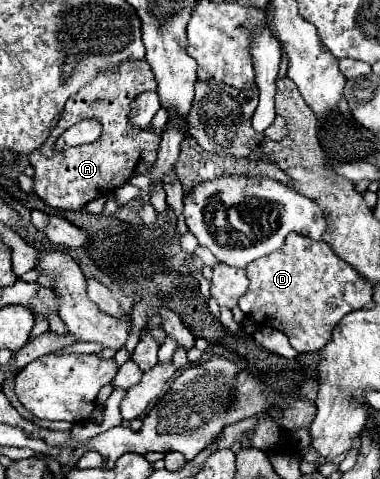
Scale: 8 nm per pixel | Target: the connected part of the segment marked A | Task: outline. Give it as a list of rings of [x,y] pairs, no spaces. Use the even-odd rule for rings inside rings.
[[[131,60],[119,64],[115,70],[107,70],[99,74],[95,80],[91,80],[83,90],[73,94],[67,104],[61,120],[49,134],[49,138],[29,154],[29,164],[35,170],[33,176],[33,190],[35,194],[45,200],[53,208],[61,210],[81,210],[87,202],[105,196],[109,190],[115,190],[123,186],[131,174],[135,172],[135,164],[139,162],[141,154],[145,150],[157,150],[159,142],[151,142],[153,134],[145,132],[141,128],[135,128],[129,124],[129,104],[135,96],[157,90],[155,76],[151,74],[151,66],[147,66],[147,60]],[[83,118],[97,118],[103,126],[101,136],[93,144],[81,144],[71,146],[65,150],[55,150],[57,138],[77,124]]]

